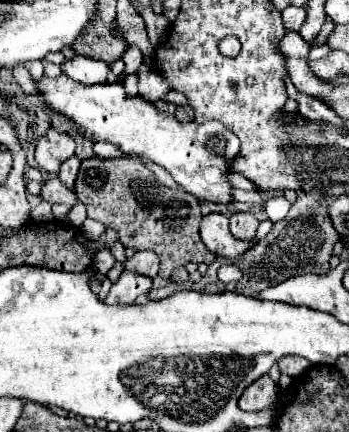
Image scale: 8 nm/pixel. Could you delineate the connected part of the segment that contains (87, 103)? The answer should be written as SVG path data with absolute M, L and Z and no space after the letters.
M66 75L56 79L42 77L36 83L46 103L66 115L74 123L74 129L84 133L88 139L110 141L124 153L146 155L150 161L164 167L180 187L196 197L206 197L208 201L218 203L232 201L232 187L228 185L226 173L230 159L238 153L238 137L228 127L222 127L222 123L210 121L196 125L192 121L182 123L176 117L160 115L154 105L140 95L126 97L120 83L82 85Z

